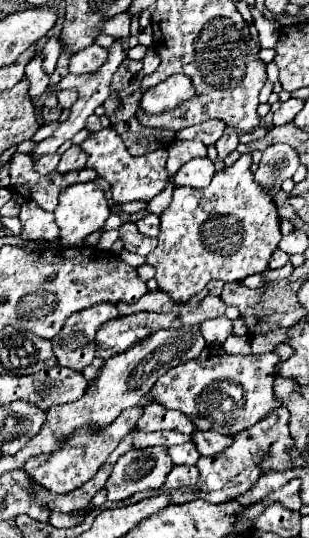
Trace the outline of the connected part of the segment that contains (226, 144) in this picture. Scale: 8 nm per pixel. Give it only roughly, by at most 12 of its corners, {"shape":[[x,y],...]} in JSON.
{"shape":[[224,133],[214,145],[224,159],[238,145],[238,133]]}

